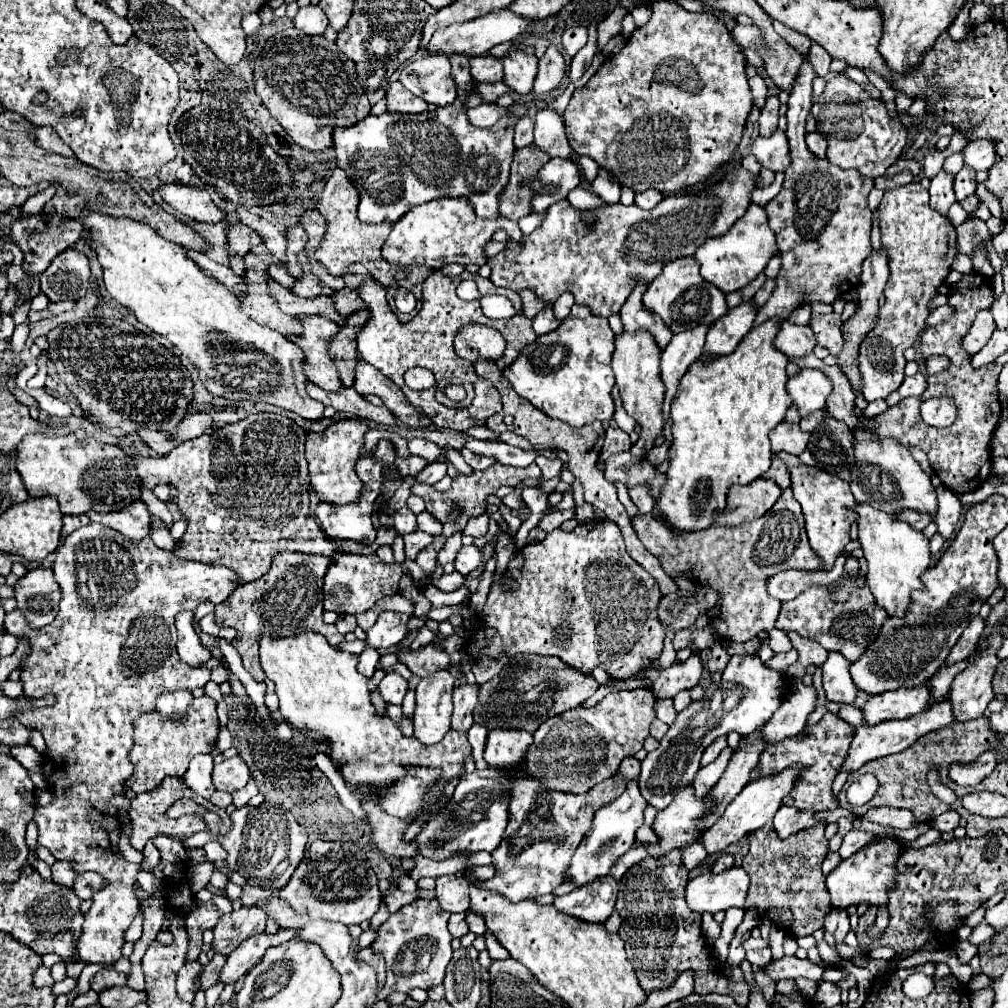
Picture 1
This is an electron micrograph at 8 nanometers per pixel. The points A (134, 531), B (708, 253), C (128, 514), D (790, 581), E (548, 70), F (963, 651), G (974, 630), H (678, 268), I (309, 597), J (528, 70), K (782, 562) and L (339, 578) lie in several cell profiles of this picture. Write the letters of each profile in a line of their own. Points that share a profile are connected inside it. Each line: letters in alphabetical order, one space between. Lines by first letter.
A C
B
D
E
F G
H
I
J
K
L

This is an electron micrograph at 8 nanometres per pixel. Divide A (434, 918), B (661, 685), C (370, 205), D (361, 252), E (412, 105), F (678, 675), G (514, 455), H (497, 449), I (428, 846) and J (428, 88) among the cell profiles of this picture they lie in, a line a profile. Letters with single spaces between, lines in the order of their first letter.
A
B F
C
D
E
G H
I
J

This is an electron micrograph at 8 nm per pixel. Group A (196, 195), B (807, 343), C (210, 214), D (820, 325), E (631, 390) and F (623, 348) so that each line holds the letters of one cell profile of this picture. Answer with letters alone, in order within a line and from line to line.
A C
B
D
E F

